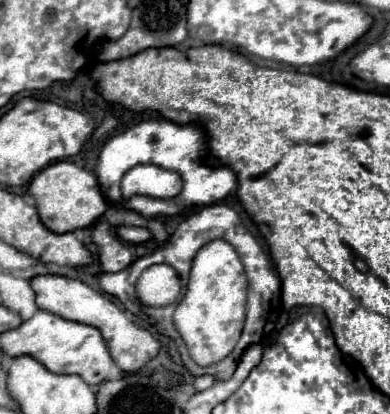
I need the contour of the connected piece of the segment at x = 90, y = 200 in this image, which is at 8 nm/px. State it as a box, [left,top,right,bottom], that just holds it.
[30,160,110,234]

